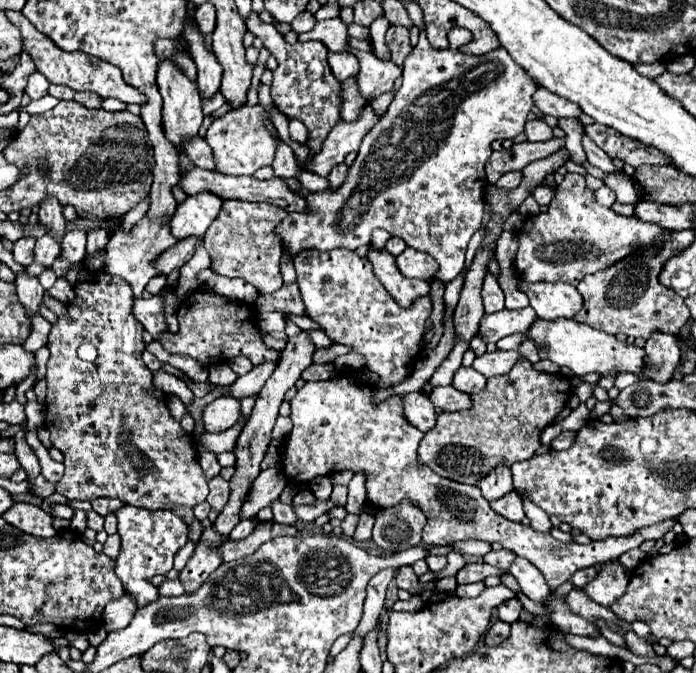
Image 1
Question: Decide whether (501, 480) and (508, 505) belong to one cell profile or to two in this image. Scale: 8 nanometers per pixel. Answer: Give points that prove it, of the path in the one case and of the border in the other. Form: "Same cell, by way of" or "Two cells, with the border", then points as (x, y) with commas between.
Two cells, with the border (490, 503), (494, 502), (495, 500), (500, 500), (501, 498), (503, 498), (503, 496), (509, 495), (509, 492), (512, 492), (514, 489)

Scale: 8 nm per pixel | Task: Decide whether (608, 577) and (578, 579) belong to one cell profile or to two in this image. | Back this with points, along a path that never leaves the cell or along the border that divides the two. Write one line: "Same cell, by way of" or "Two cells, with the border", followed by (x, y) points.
Two cells, with the border (582, 589), (587, 584), (589, 584), (589, 582), (592, 582), (597, 577), (598, 571)

